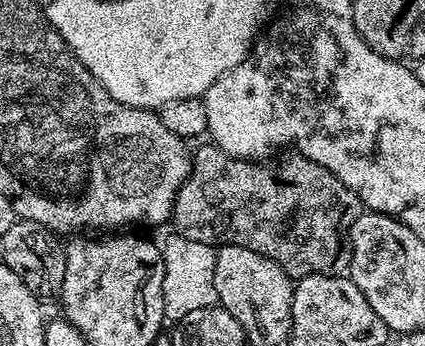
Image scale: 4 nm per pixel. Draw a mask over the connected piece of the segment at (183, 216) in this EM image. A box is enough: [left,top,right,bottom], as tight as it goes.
[171,144,363,280]

